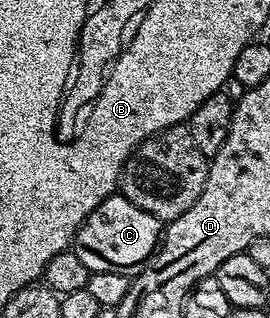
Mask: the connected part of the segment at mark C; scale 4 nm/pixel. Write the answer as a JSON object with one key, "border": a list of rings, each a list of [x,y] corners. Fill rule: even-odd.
{"border":[[[115,193],[105,196],[87,219],[83,219],[80,229],[74,233],[72,249],[91,273],[99,271],[133,277],[153,263],[163,234],[163,220],[152,217],[152,213],[144,213],[144,209],[132,205],[121,193]]]}

